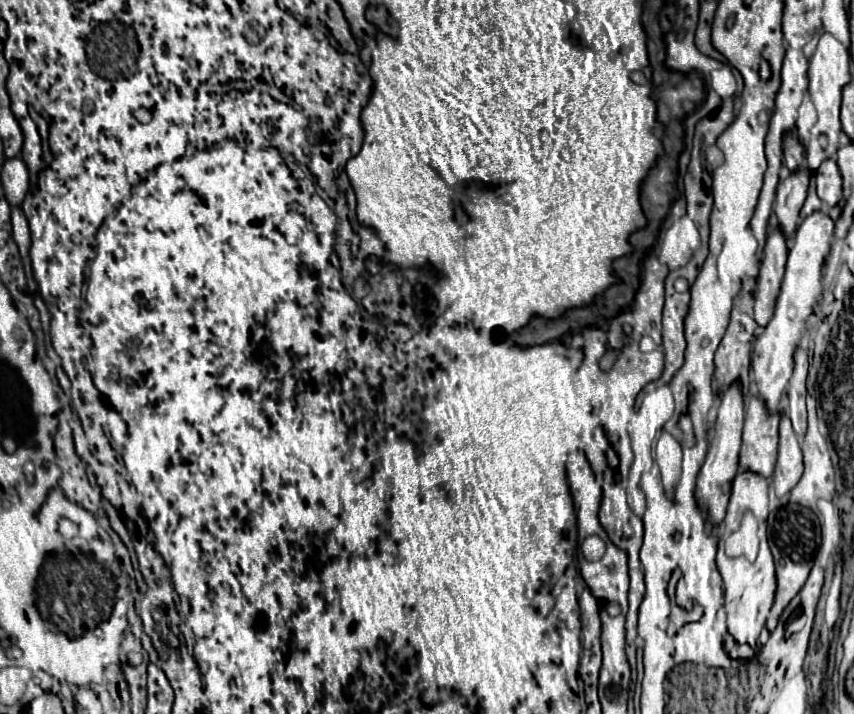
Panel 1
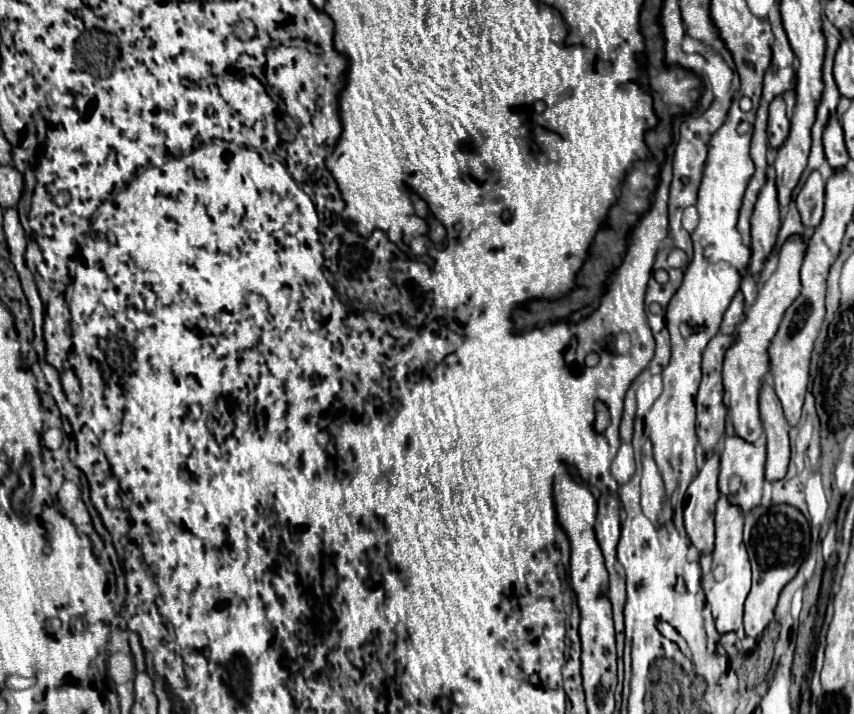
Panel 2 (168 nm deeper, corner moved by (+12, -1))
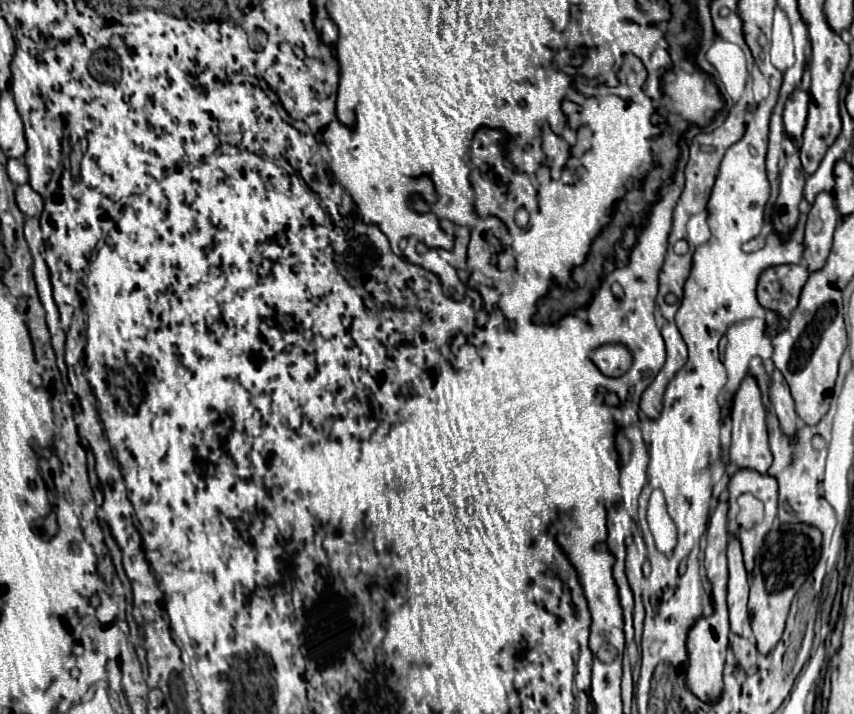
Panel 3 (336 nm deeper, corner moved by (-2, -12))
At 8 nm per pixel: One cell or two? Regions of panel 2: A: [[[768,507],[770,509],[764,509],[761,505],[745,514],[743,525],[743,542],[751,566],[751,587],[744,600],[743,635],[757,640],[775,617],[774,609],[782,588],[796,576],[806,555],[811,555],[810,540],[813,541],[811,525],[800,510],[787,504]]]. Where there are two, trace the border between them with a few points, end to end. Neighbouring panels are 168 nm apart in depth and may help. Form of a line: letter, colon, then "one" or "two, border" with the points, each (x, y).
A: one

